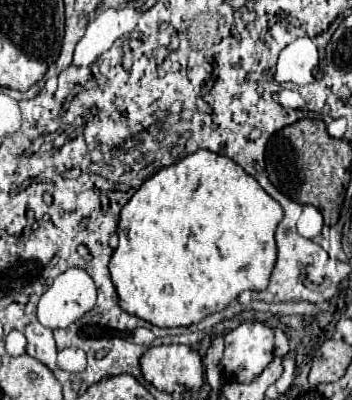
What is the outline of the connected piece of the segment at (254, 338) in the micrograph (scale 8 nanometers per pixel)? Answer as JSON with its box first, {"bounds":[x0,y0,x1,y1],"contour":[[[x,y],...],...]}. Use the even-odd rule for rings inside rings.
{"bounds":[221,321,273,383],"contour":[[[245,321],[229,331],[221,359],[225,379],[241,383],[255,379],[273,361],[273,339],[273,329],[259,321]]]}

